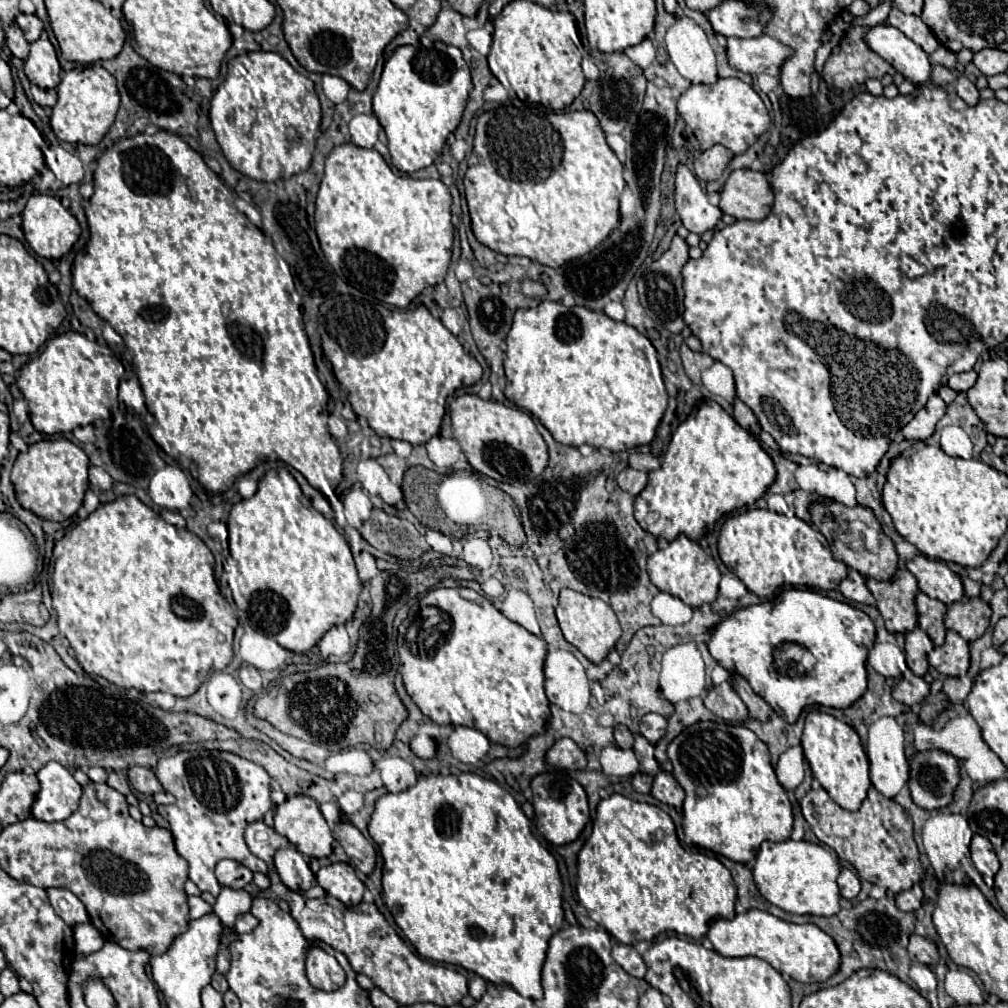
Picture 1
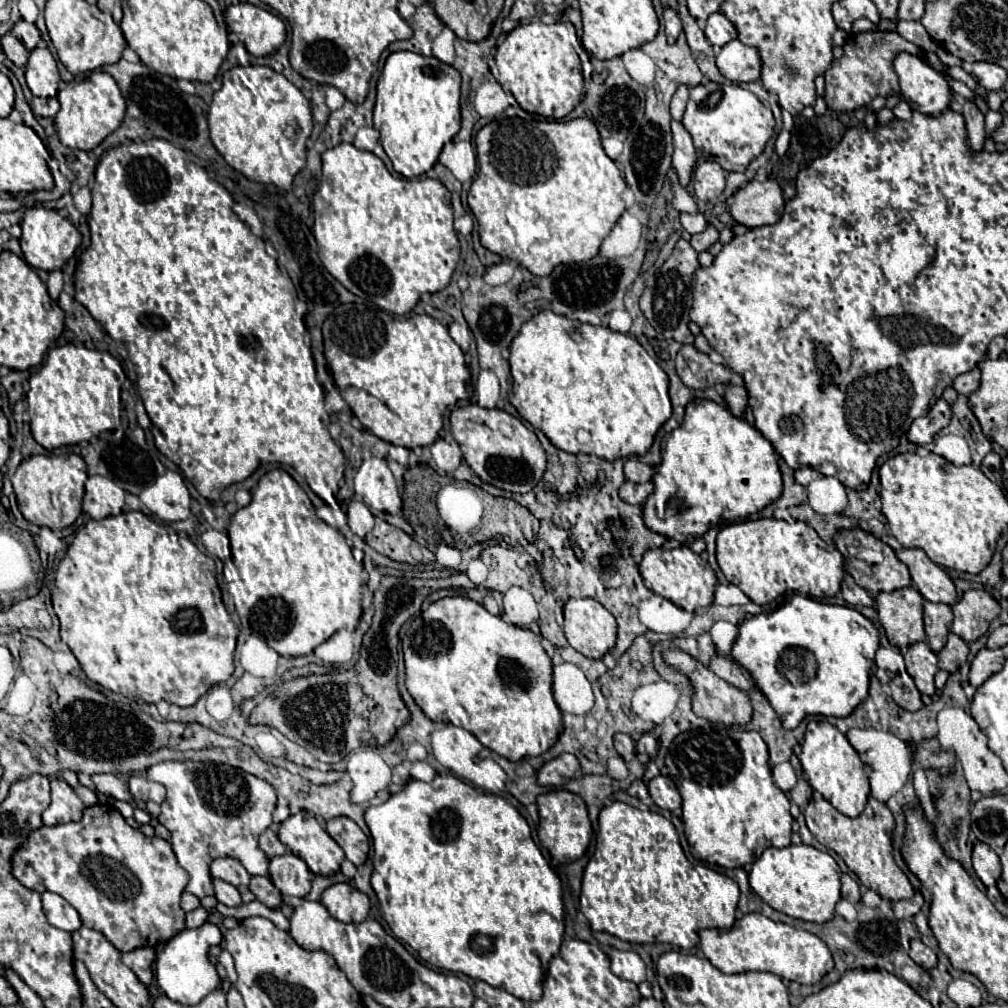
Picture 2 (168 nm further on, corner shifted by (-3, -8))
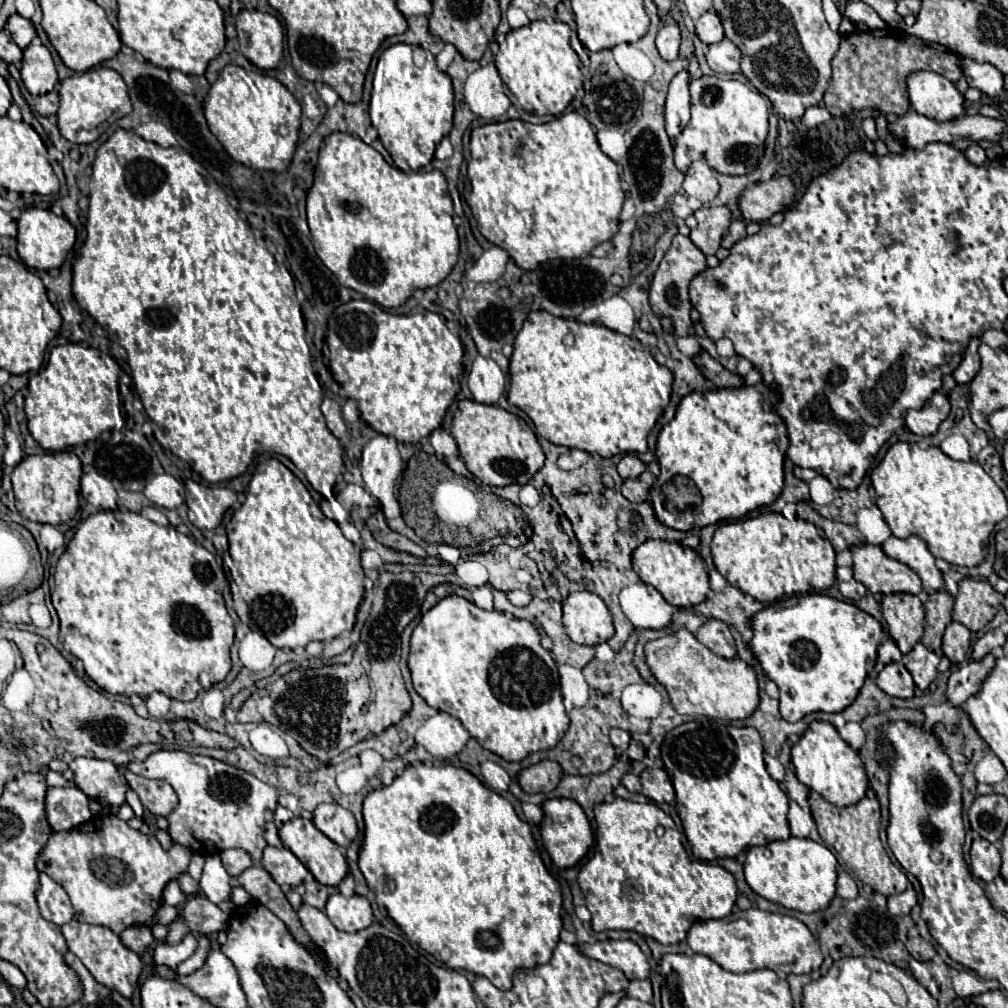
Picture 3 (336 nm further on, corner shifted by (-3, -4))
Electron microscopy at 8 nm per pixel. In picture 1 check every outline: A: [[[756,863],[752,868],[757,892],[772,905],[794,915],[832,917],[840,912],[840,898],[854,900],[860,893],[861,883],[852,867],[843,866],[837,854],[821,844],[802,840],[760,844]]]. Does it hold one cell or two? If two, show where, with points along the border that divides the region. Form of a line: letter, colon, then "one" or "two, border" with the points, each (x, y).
A: two, border (843, 866), (836, 878), (841, 896)

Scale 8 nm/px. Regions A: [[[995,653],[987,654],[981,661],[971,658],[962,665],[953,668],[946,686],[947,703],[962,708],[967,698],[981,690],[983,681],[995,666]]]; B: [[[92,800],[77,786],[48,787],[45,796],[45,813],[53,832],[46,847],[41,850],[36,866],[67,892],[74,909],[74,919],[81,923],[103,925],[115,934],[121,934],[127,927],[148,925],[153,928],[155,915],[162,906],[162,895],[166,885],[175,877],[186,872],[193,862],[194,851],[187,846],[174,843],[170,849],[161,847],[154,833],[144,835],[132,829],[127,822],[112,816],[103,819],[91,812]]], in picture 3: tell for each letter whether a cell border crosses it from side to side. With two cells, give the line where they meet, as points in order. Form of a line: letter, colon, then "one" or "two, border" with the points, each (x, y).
A: one
B: two, border (94, 815), (71, 830), (54, 832)

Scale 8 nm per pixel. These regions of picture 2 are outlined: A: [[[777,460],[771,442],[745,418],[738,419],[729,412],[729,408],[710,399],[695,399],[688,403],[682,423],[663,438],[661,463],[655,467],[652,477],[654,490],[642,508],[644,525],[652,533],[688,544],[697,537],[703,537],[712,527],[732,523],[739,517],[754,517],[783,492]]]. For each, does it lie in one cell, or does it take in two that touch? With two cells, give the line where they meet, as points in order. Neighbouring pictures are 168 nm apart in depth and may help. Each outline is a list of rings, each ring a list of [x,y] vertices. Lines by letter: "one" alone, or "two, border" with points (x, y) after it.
A: one

